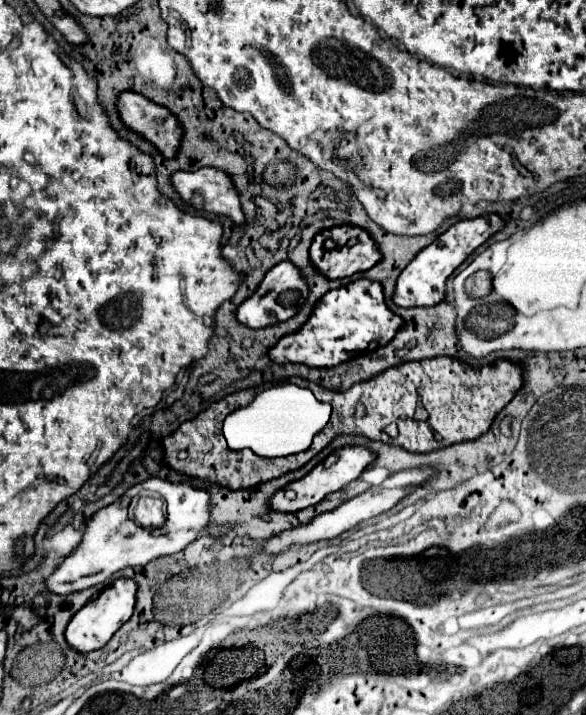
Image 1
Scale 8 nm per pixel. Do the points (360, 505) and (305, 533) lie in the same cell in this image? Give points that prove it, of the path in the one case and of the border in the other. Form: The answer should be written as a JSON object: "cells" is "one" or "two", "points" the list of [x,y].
{"cells":"one","points":[[332,522]]}

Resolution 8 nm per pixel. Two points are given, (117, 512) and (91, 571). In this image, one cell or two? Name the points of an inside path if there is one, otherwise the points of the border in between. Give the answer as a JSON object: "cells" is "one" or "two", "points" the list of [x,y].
{"cells":"one","points":[[99,547]]}

